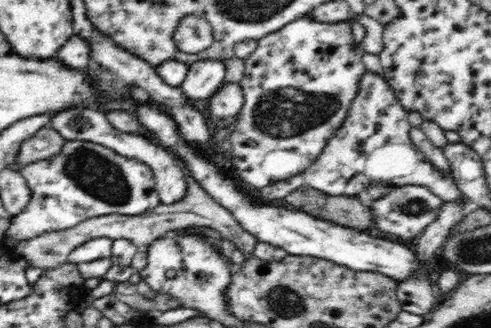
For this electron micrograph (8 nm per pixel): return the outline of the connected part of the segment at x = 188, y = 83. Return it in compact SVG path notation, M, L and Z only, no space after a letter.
M199 60L188 67L180 90L188 99L205 103L226 82L225 66L222 60Z

